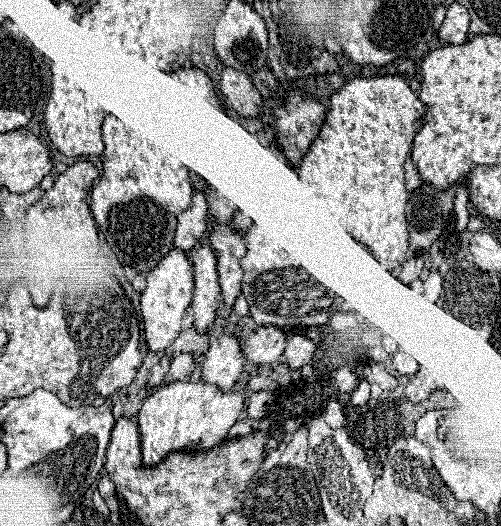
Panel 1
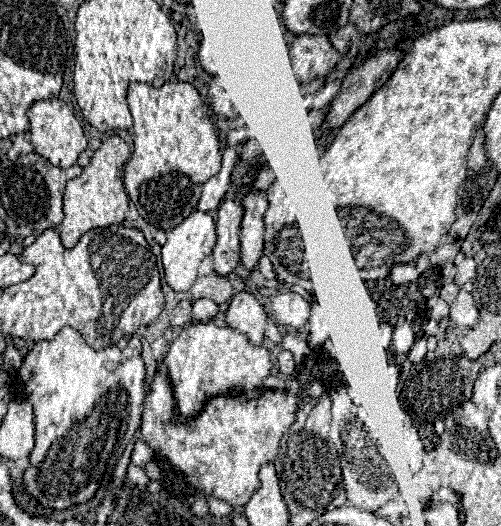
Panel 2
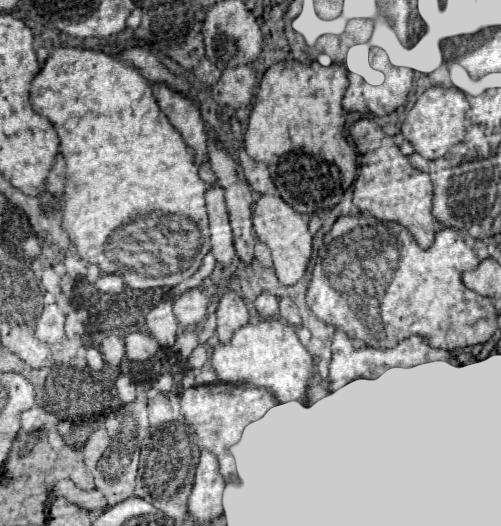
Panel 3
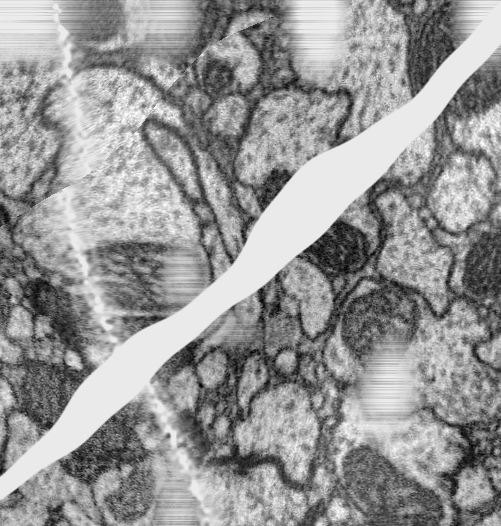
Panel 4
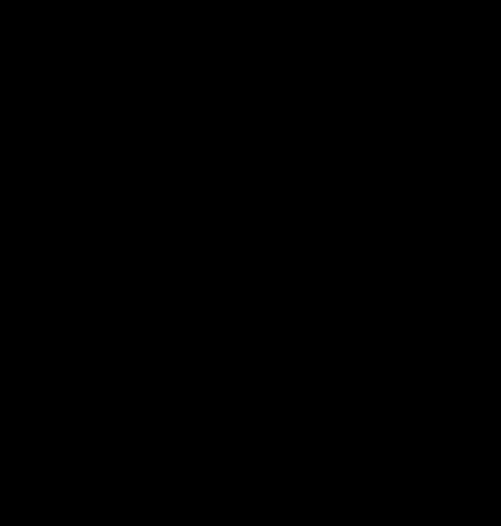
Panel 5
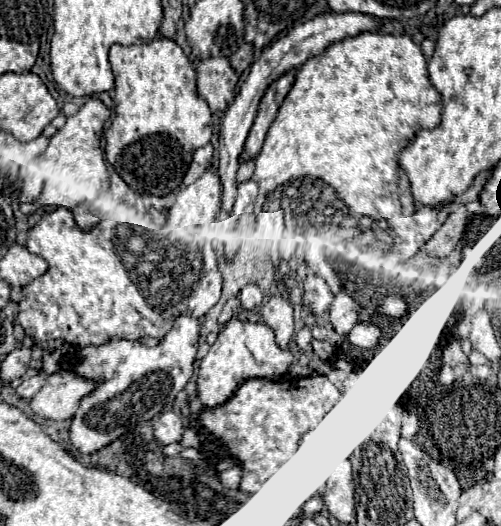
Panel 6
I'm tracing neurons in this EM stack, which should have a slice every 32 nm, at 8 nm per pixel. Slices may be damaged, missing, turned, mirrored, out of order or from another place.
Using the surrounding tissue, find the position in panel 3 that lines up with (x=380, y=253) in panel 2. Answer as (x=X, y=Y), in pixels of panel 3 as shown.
(x=133, y=261)

